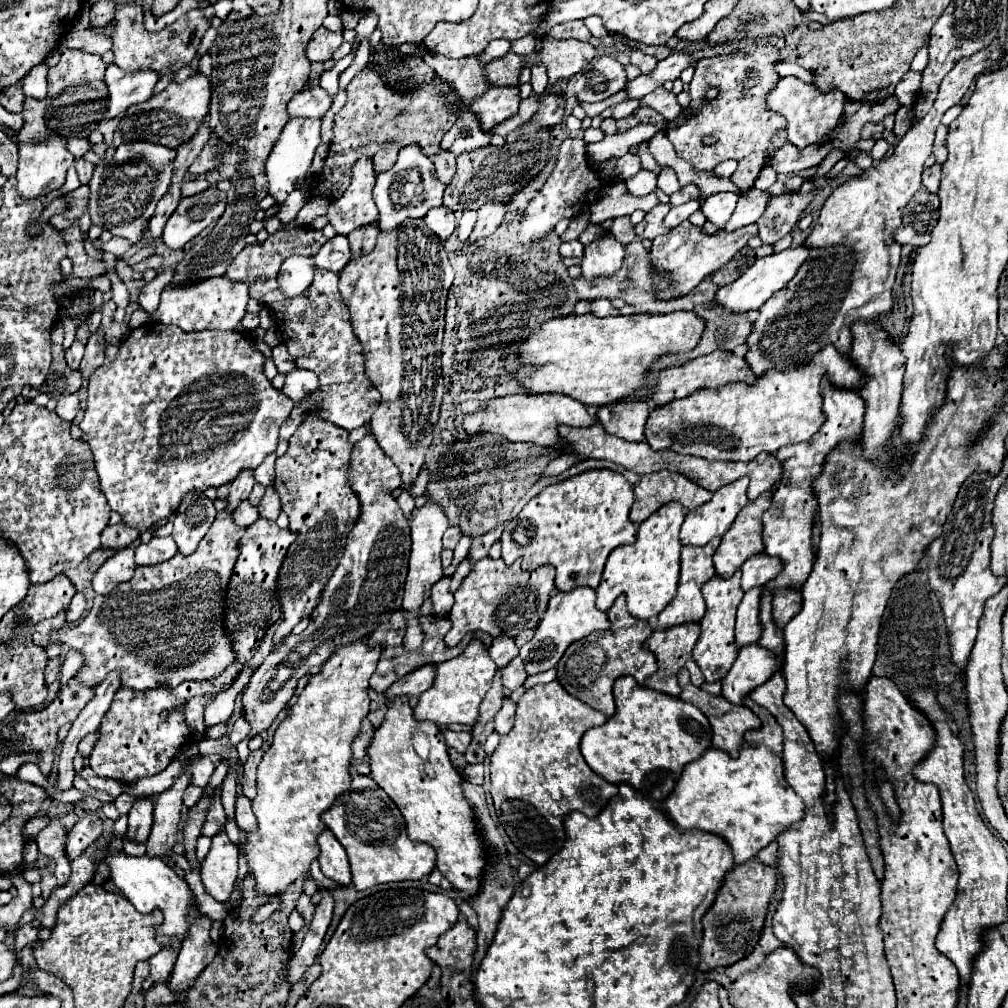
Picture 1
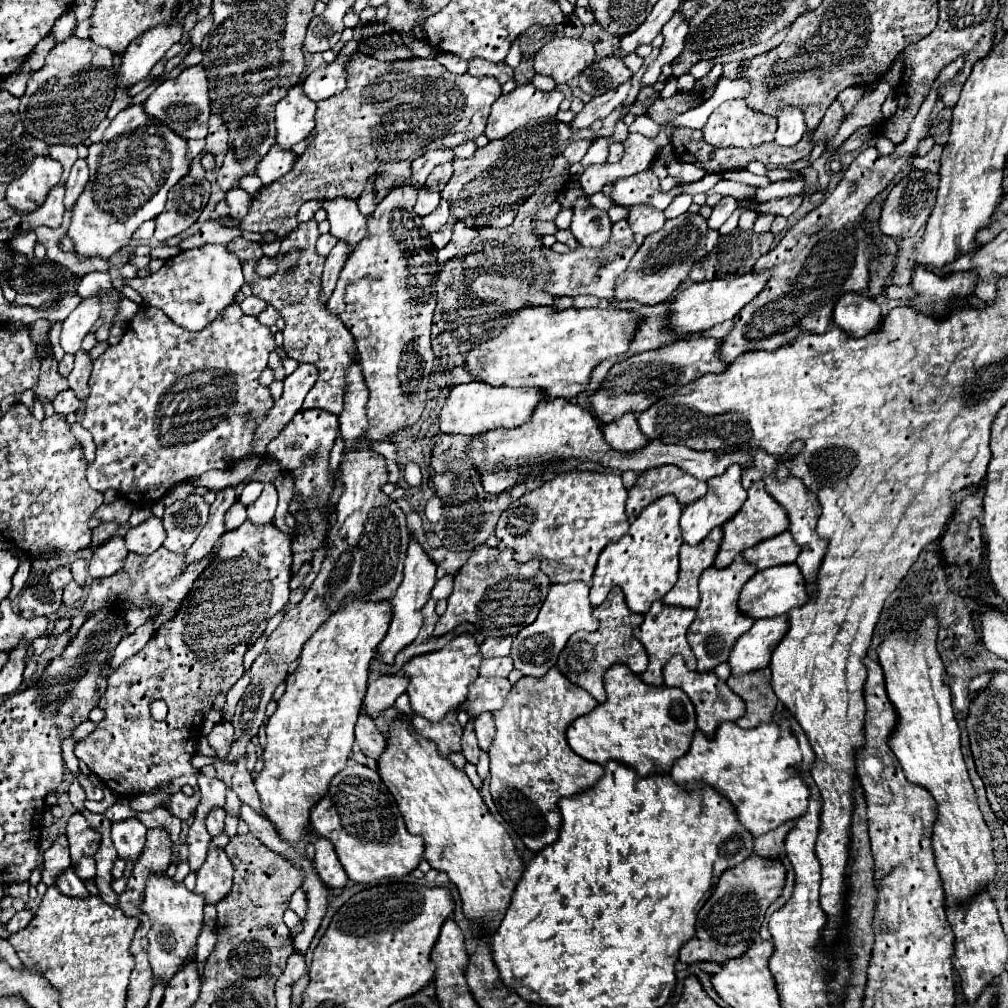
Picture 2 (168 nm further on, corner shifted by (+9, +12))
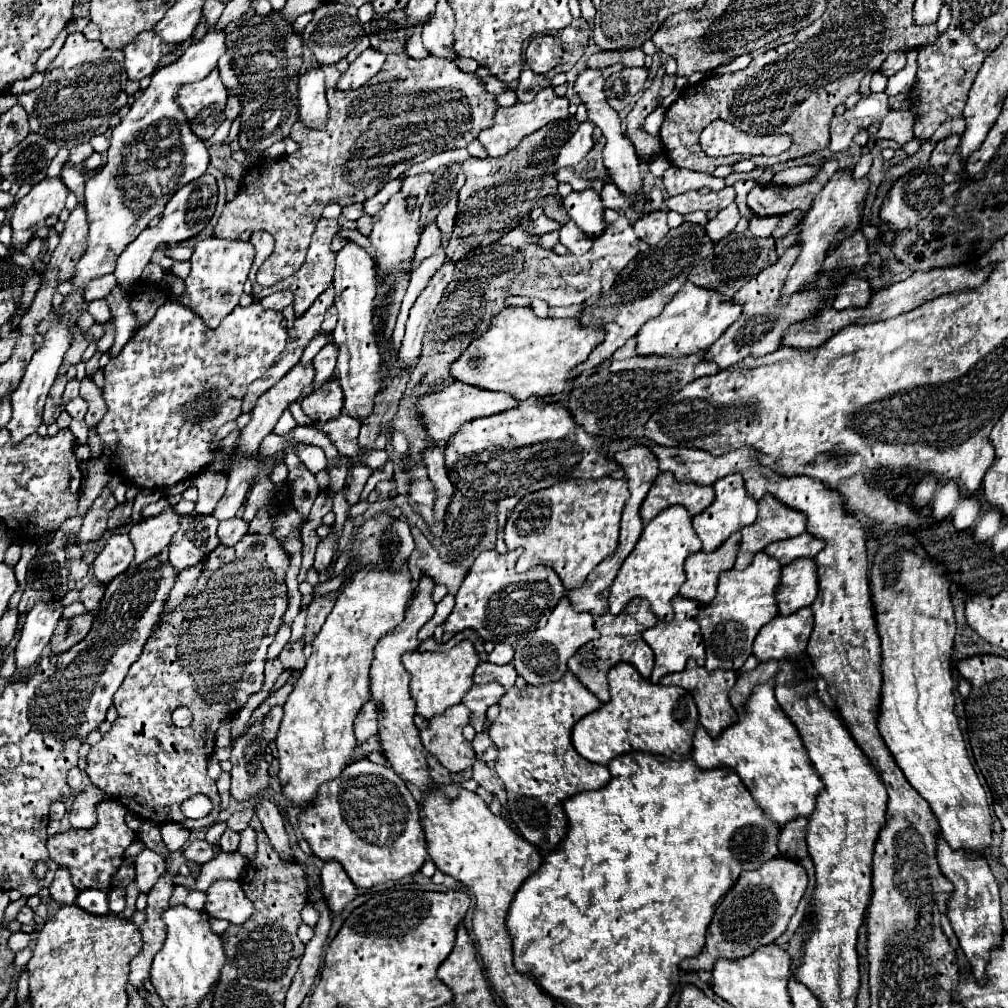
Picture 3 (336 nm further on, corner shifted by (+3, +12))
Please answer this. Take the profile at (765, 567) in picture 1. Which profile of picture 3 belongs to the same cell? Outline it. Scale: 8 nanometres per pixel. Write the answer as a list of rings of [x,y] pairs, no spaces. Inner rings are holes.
[[[807,532],[795,536],[795,538],[787,538],[787,540],[779,540],[773,542],[765,548],[765,552],[769,556],[773,556],[775,560],[779,560],[783,566],[791,564],[797,558],[813,558],[821,552],[825,544],[813,536],[807,536]]]

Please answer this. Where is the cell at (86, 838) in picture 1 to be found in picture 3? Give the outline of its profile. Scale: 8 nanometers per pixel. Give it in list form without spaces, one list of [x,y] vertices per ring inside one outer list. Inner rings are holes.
[[[59,866],[57,872],[55,872],[55,878],[49,886],[49,892],[51,896],[59,902],[59,904],[73,904],[75,898],[77,898],[77,888],[73,886],[71,882],[71,872],[69,868],[63,868]]]

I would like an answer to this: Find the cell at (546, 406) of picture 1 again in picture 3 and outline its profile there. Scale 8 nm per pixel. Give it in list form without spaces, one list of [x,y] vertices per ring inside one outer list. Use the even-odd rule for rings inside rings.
[[[455,382],[447,388],[443,388],[441,392],[433,392],[417,402],[429,436],[439,444],[447,444],[467,422],[471,422],[475,418],[483,418],[483,416],[493,416],[503,410],[513,410],[513,408],[517,408],[517,404],[519,404],[519,400],[507,392],[481,390],[481,388],[469,386],[465,382]]]

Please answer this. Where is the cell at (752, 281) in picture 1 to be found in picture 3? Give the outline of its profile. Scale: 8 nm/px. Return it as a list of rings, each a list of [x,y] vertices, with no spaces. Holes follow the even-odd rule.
[[[687,282],[675,296],[673,300],[665,306],[665,310],[657,316],[651,318],[647,324],[643,324],[643,328],[637,334],[637,354],[641,356],[649,356],[649,354],[661,354],[661,356],[685,356],[685,354],[693,354],[697,350],[707,350],[707,346],[711,346],[743,312],[743,304],[737,304],[735,300],[725,300],[719,292],[709,290],[709,288],[701,288],[695,286],[691,282]]]

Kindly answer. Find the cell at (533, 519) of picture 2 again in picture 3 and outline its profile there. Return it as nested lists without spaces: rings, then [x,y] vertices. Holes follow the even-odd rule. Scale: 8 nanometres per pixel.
[[[611,476],[599,480],[563,480],[551,488],[523,496],[505,524],[507,548],[523,548],[515,566],[517,572],[545,564],[559,574],[567,590],[581,588],[589,572],[617,550],[619,522],[627,498],[625,480]]]

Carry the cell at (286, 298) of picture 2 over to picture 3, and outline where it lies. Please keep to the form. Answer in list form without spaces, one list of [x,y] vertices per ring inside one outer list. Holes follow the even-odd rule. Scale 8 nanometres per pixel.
[[[319,218],[317,228],[315,228],[313,238],[311,238],[311,246],[309,246],[309,252],[307,252],[307,260],[305,260],[303,266],[297,270],[297,274],[289,276],[287,280],[283,280],[283,282],[279,282],[279,284],[275,286],[275,290],[287,288],[287,290],[291,290],[291,292],[295,294],[295,318],[301,318],[301,316],[307,312],[307,308],[313,304],[313,300],[315,300],[315,298],[331,284],[331,280],[333,280],[335,252],[331,250],[329,244],[331,244],[333,236],[337,234],[337,228],[339,228],[337,220],[333,220],[333,218]]]

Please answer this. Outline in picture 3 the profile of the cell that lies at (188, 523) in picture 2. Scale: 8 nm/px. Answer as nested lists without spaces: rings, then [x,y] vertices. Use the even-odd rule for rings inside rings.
[[[181,516],[177,534],[169,544],[169,562],[175,570],[189,568],[207,556],[217,544],[217,518],[205,516]]]

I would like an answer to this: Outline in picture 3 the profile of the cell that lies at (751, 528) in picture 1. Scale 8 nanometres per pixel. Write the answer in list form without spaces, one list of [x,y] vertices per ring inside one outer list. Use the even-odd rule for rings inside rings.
[[[765,494],[759,500],[759,516],[751,526],[741,530],[741,544],[735,560],[735,570],[743,570],[751,564],[753,556],[767,544],[787,540],[805,532],[805,514],[797,512],[783,502],[777,502],[773,494]]]

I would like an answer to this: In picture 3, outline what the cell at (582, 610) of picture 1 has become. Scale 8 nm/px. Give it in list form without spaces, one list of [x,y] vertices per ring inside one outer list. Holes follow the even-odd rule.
[[[563,596],[551,612],[547,624],[535,630],[529,640],[519,640],[515,644],[515,670],[527,680],[527,684],[547,684],[559,680],[567,672],[567,660],[577,652],[577,648],[589,640],[595,640],[597,636],[599,630],[595,628],[591,612],[577,612],[573,604],[569,604],[569,598]]]

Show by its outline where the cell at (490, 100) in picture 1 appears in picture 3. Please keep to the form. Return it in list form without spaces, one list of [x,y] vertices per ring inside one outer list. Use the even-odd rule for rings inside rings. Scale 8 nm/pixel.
[[[405,52],[387,54],[377,76],[353,92],[327,90],[327,102],[331,112],[327,126],[323,130],[307,130],[295,124],[291,128],[291,138],[299,142],[301,148],[291,156],[285,154],[275,160],[265,158],[263,162],[253,164],[239,186],[239,194],[225,204],[217,220],[213,234],[217,238],[237,238],[245,230],[265,230],[275,238],[275,252],[257,272],[257,282],[261,286],[275,286],[301,268],[315,224],[329,202],[337,202],[341,206],[365,202],[411,164],[423,162],[445,150],[467,148],[469,142],[477,140],[481,130],[493,124],[499,108],[495,96],[485,90],[481,80],[477,80],[477,74],[463,72],[455,62],[433,54],[423,60],[415,60]]]

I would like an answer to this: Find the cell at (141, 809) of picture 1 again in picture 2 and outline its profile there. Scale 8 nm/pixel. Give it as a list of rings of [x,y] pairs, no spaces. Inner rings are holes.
[[[137,818],[113,822],[111,838],[113,838],[113,844],[117,848],[119,858],[135,864],[135,860],[139,860],[139,852],[143,852],[145,832],[147,832],[147,828]]]

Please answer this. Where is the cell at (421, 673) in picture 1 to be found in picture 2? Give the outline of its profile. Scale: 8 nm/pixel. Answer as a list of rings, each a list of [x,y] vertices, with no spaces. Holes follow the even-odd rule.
[[[401,674],[379,676],[367,688],[367,694],[363,700],[363,712],[371,718],[377,718],[383,710],[395,704],[395,700],[405,692],[405,688],[407,688],[407,678]]]

